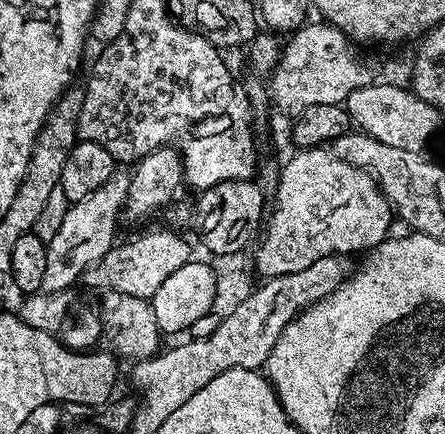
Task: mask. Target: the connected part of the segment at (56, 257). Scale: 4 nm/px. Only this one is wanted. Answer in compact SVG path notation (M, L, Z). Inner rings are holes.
M117 171L110 175L110 179L106 179L106 183L102 183L102 187L98 187L98 191L90 191L90 195L86 195L86 199L82 199L81 201L73 201L68 206L68 210L66 211L66 219L62 219L62 227L58 227L58 231L54 234L54 239L50 239L46 244L48 247L48 254L46 255L46 275L44 276L44 287L43 292L45 293L64 293L68 291L68 288L71 287L75 281L79 282L83 275L92 265L96 265L100 259L107 252L110 252L112 247L114 246L114 242L117 240L116 237L116 221L118 225L118 220L122 215L122 208L124 206L124 200L126 199L126 191L130 187L130 176L127 172L123 173L123 171Z

